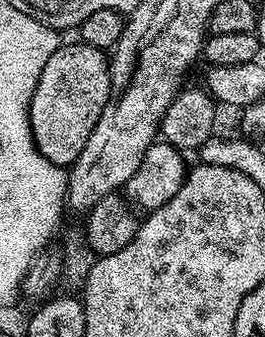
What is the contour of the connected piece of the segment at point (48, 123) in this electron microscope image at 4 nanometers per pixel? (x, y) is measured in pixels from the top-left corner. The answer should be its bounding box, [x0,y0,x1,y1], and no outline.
[29,43,115,167]

